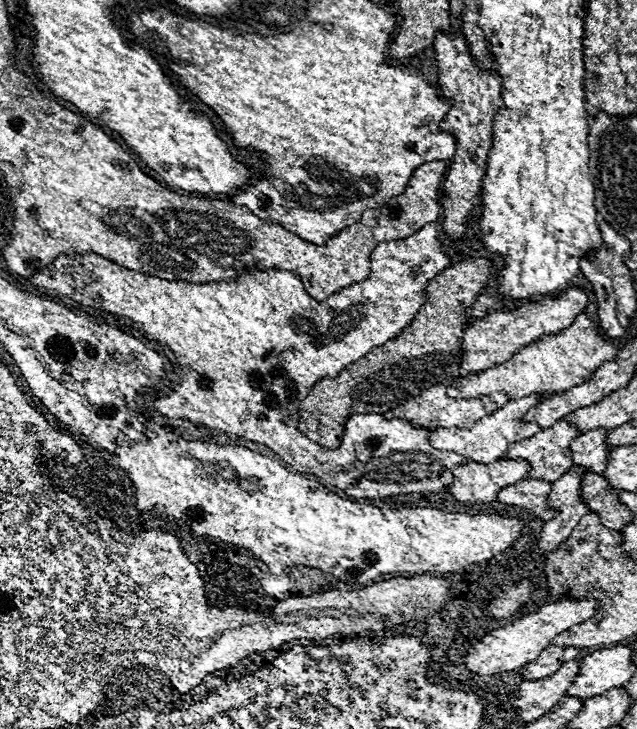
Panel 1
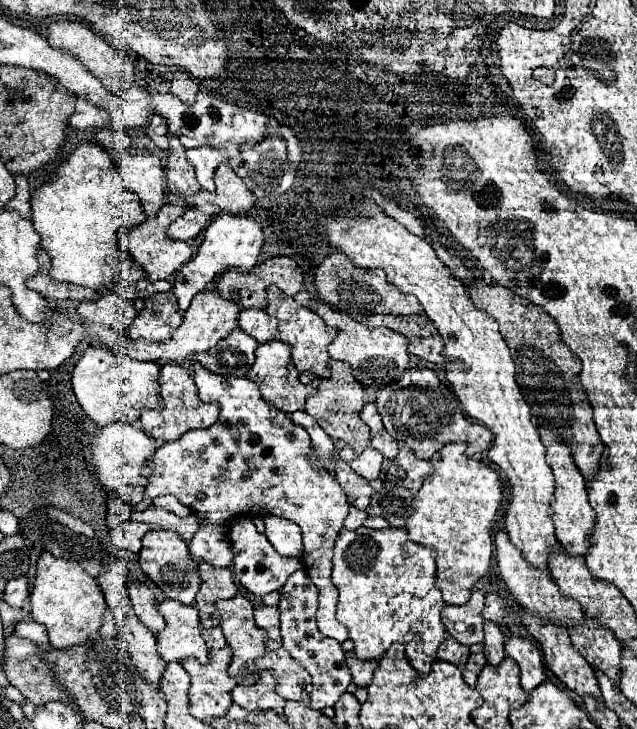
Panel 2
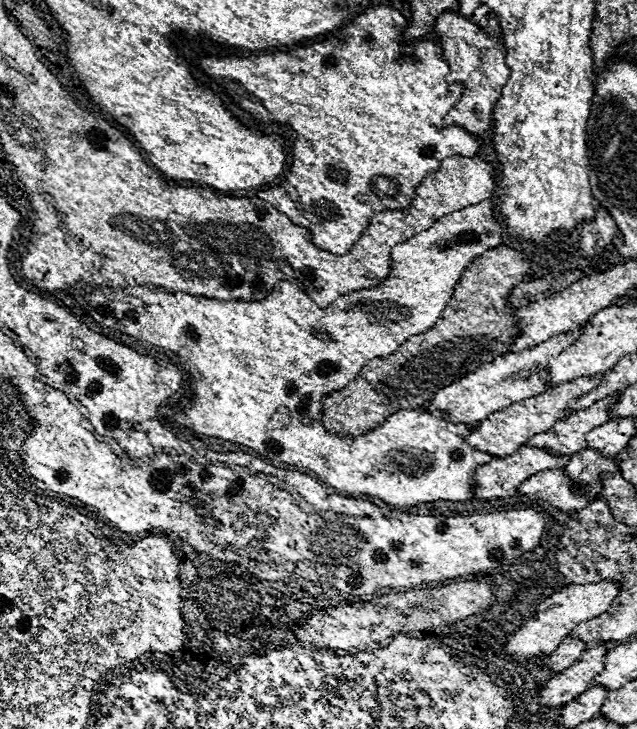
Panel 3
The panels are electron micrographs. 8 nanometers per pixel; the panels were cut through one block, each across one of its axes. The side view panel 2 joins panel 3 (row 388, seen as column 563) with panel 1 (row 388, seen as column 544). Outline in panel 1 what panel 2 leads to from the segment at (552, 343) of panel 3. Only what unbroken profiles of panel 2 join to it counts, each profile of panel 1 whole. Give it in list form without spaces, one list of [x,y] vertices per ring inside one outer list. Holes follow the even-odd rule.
[[[438,384],[438,386],[432,386],[432,388],[424,390],[420,396],[404,402],[402,406],[390,410],[390,414],[400,418],[400,420],[410,420],[416,426],[426,426],[426,428],[452,428],[452,426],[464,428],[464,426],[472,426],[480,418],[496,412],[508,400],[510,400],[510,396],[506,392],[496,392],[492,396],[478,396],[478,398],[450,398],[446,394],[446,386]]]

